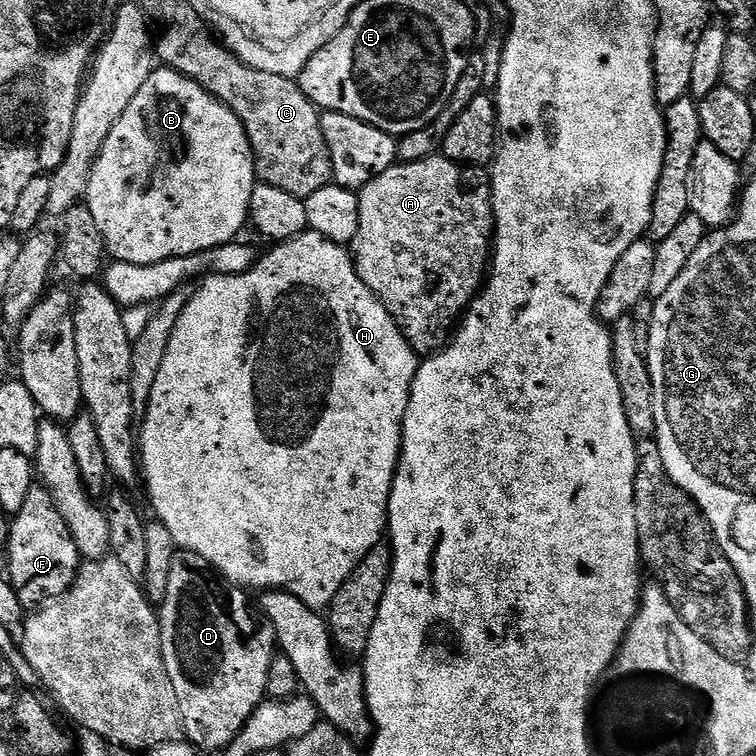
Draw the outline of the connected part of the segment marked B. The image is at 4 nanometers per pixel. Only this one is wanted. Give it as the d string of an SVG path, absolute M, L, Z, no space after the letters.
M160 66L146 78L138 94L134 95L133 101L126 106L125 112L114 122L113 129L110 130L101 148L100 157L96 160L94 170L90 174L86 203L90 214L94 214L94 222L98 222L98 230L102 230L107 255L113 261L121 260L138 266L150 266L154 262L162 262L179 256L193 256L223 244L233 243L239 237L236 235L243 230L244 224L246 228L249 223L250 198L257 183L256 160L252 156L252 147L240 119L221 100L214 98L202 86L198 86L198 82L186 78L172 68Z

